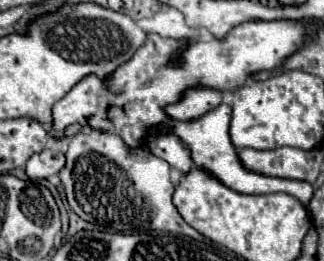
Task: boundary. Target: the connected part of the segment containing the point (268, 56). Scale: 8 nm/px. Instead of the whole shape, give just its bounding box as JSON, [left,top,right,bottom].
[106,21,308,147]

